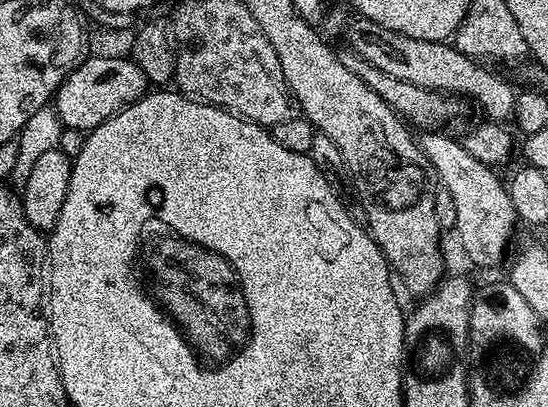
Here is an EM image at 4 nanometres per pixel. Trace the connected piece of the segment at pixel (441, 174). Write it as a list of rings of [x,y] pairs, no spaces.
[[[423,132],[420,144],[424,155],[428,155],[441,188],[449,191],[452,203],[456,203],[454,229],[458,233],[458,241],[472,264],[482,269],[494,269],[501,263],[502,252],[514,237],[514,225],[519,224],[503,178],[498,178],[494,174],[497,172],[491,166],[480,163],[480,159],[472,159],[472,155],[464,151],[461,140],[454,138],[453,141],[444,133],[434,132]]]

